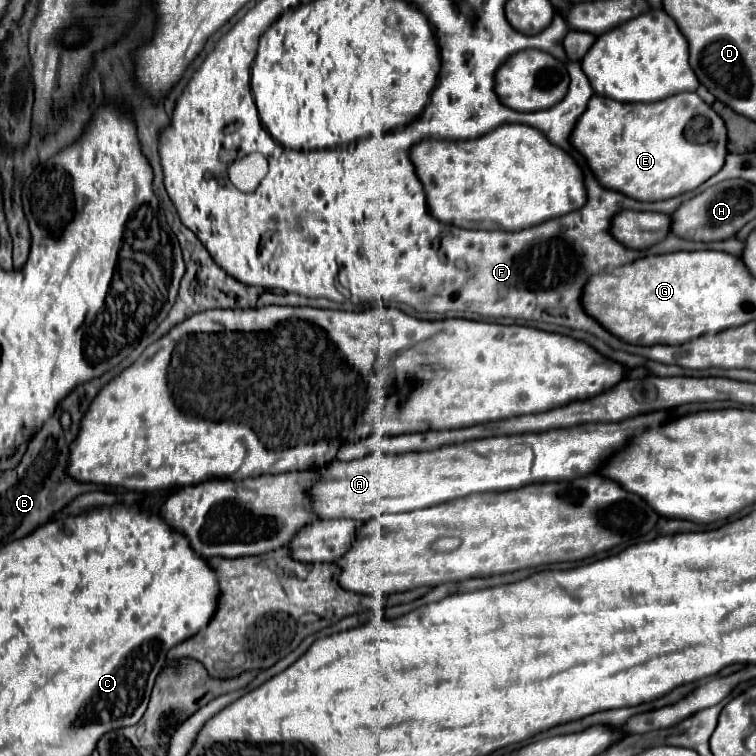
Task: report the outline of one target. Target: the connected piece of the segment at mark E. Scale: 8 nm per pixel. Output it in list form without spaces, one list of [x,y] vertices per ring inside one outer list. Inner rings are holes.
[[[678,93],[656,103],[620,103],[594,95],[588,103],[588,109],[580,115],[570,137],[570,143],[586,157],[594,177],[602,187],[620,191],[638,201],[664,201],[700,187],[724,167],[724,159],[728,155],[726,141],[728,137],[724,121],[696,93]],[[694,117],[706,117],[710,121],[710,143],[690,141],[686,137],[686,127]]]

